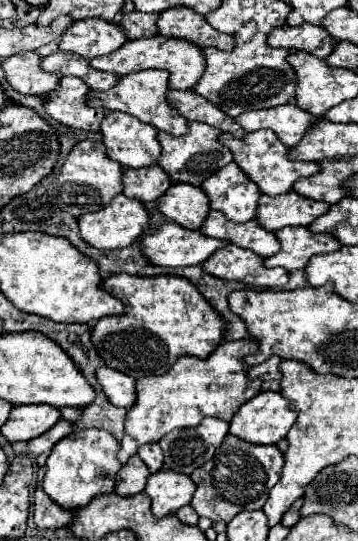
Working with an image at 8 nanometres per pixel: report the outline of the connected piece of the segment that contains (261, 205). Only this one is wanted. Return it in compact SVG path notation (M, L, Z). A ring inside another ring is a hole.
M286 192L278 196L262 196L258 202L256 220L260 226L276 232L284 226L310 226L328 210L330 204L326 202L310 200L296 192Z

